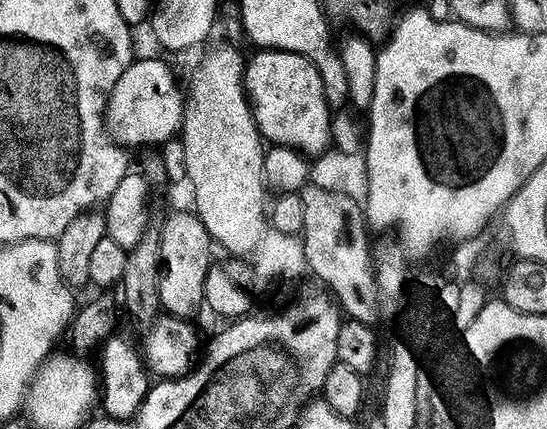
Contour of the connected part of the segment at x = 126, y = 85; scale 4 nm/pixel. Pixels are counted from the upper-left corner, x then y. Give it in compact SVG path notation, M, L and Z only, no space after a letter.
M137 57L128 65L126 72L118 76L118 84L114 84L108 96L106 125L121 146L152 148L177 137L184 120L186 98L176 80L173 67L160 58Z

